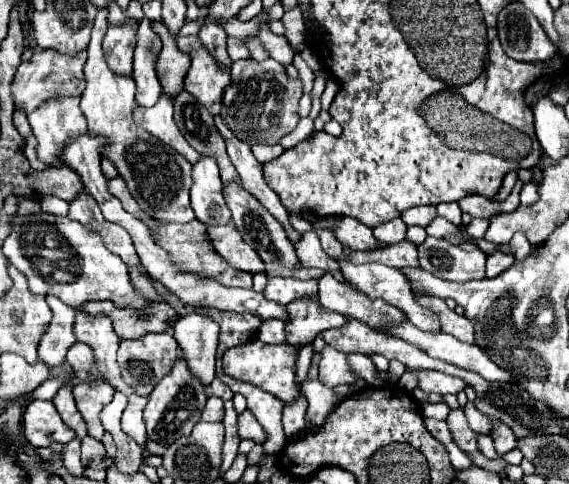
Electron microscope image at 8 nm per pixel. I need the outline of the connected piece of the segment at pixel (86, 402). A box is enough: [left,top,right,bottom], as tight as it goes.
[74,381,114,441]

